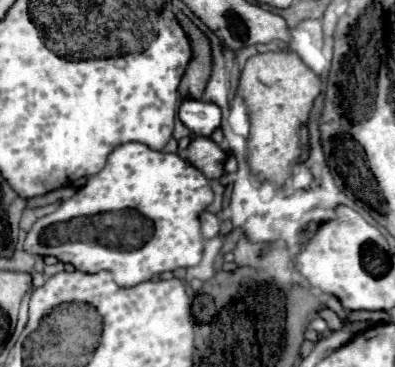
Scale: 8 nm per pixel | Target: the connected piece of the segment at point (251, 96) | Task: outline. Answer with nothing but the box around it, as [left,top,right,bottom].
[239,50,321,186]

